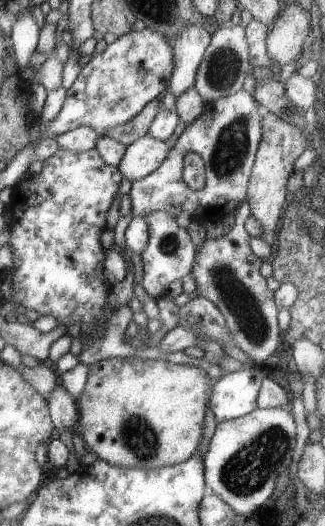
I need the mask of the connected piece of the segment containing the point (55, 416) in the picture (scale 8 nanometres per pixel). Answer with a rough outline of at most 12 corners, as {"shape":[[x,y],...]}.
{"shape":[[56,385],[45,401],[53,427],[74,432],[78,409]]}

